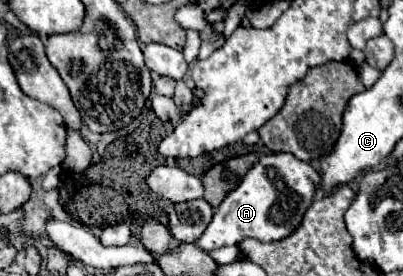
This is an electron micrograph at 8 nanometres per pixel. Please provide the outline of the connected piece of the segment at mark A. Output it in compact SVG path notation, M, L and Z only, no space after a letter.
M293 153L263 155L259 163L249 169L241 185L225 197L219 209L215 209L209 227L195 245L203 251L213 251L229 245L239 245L247 237L263 243L285 239L295 231L307 207L313 203L317 183L317 171L309 163L297 159Z

